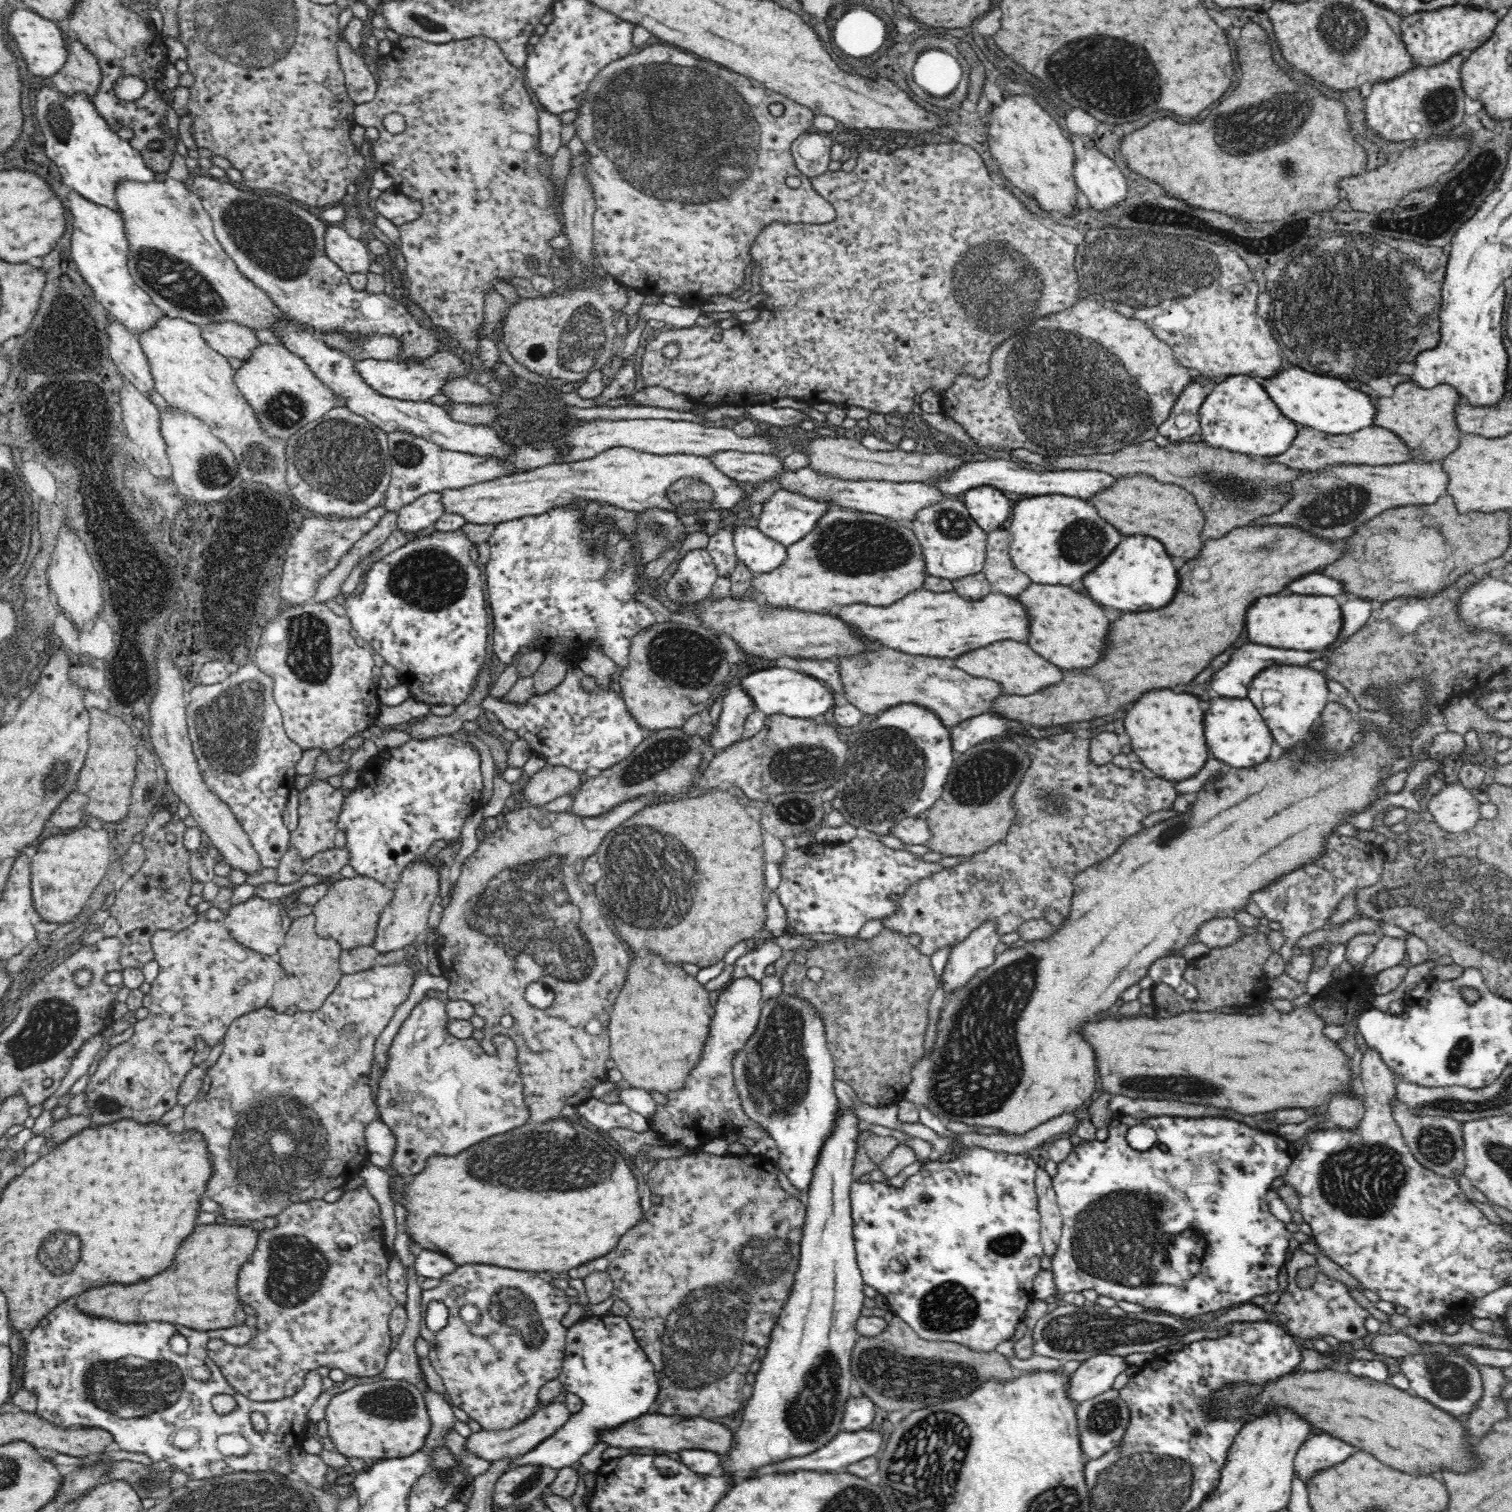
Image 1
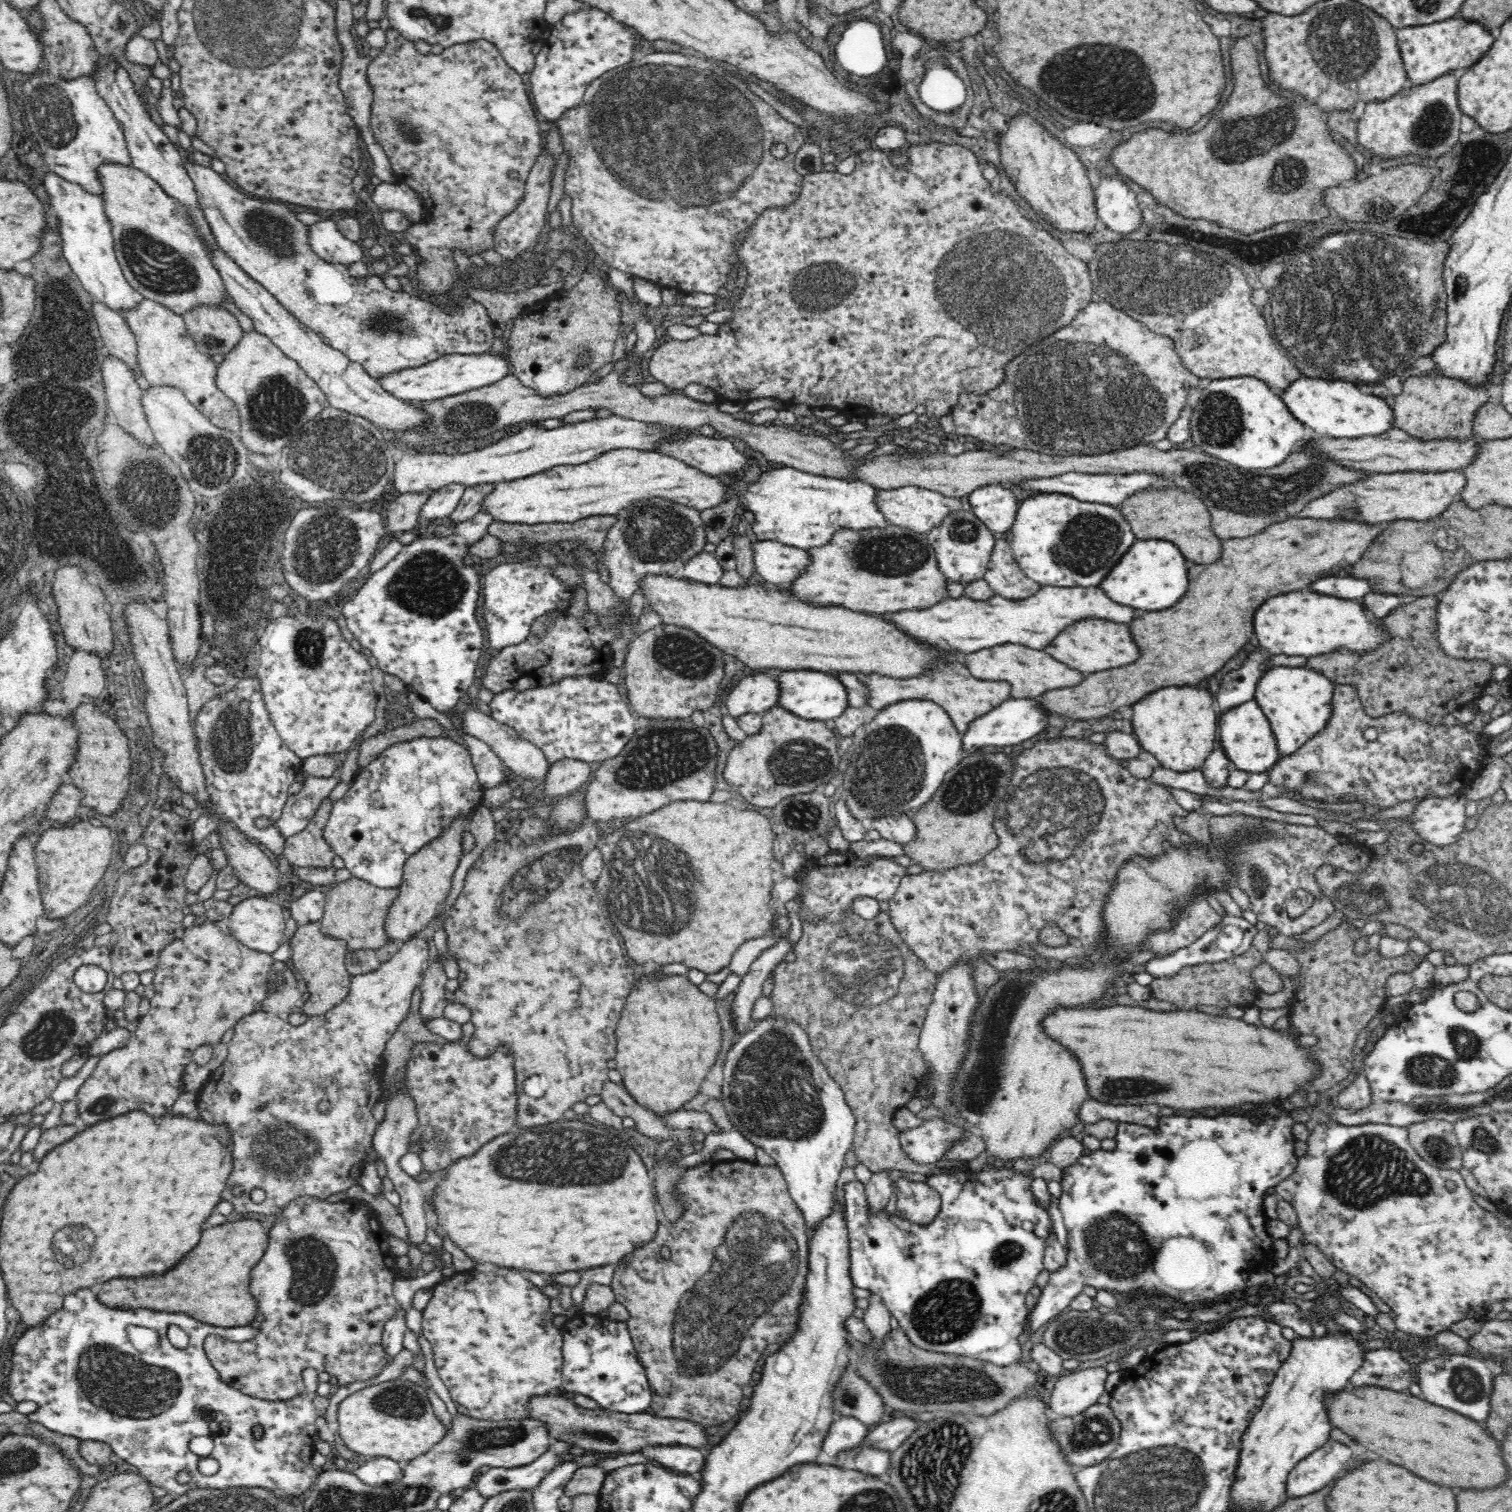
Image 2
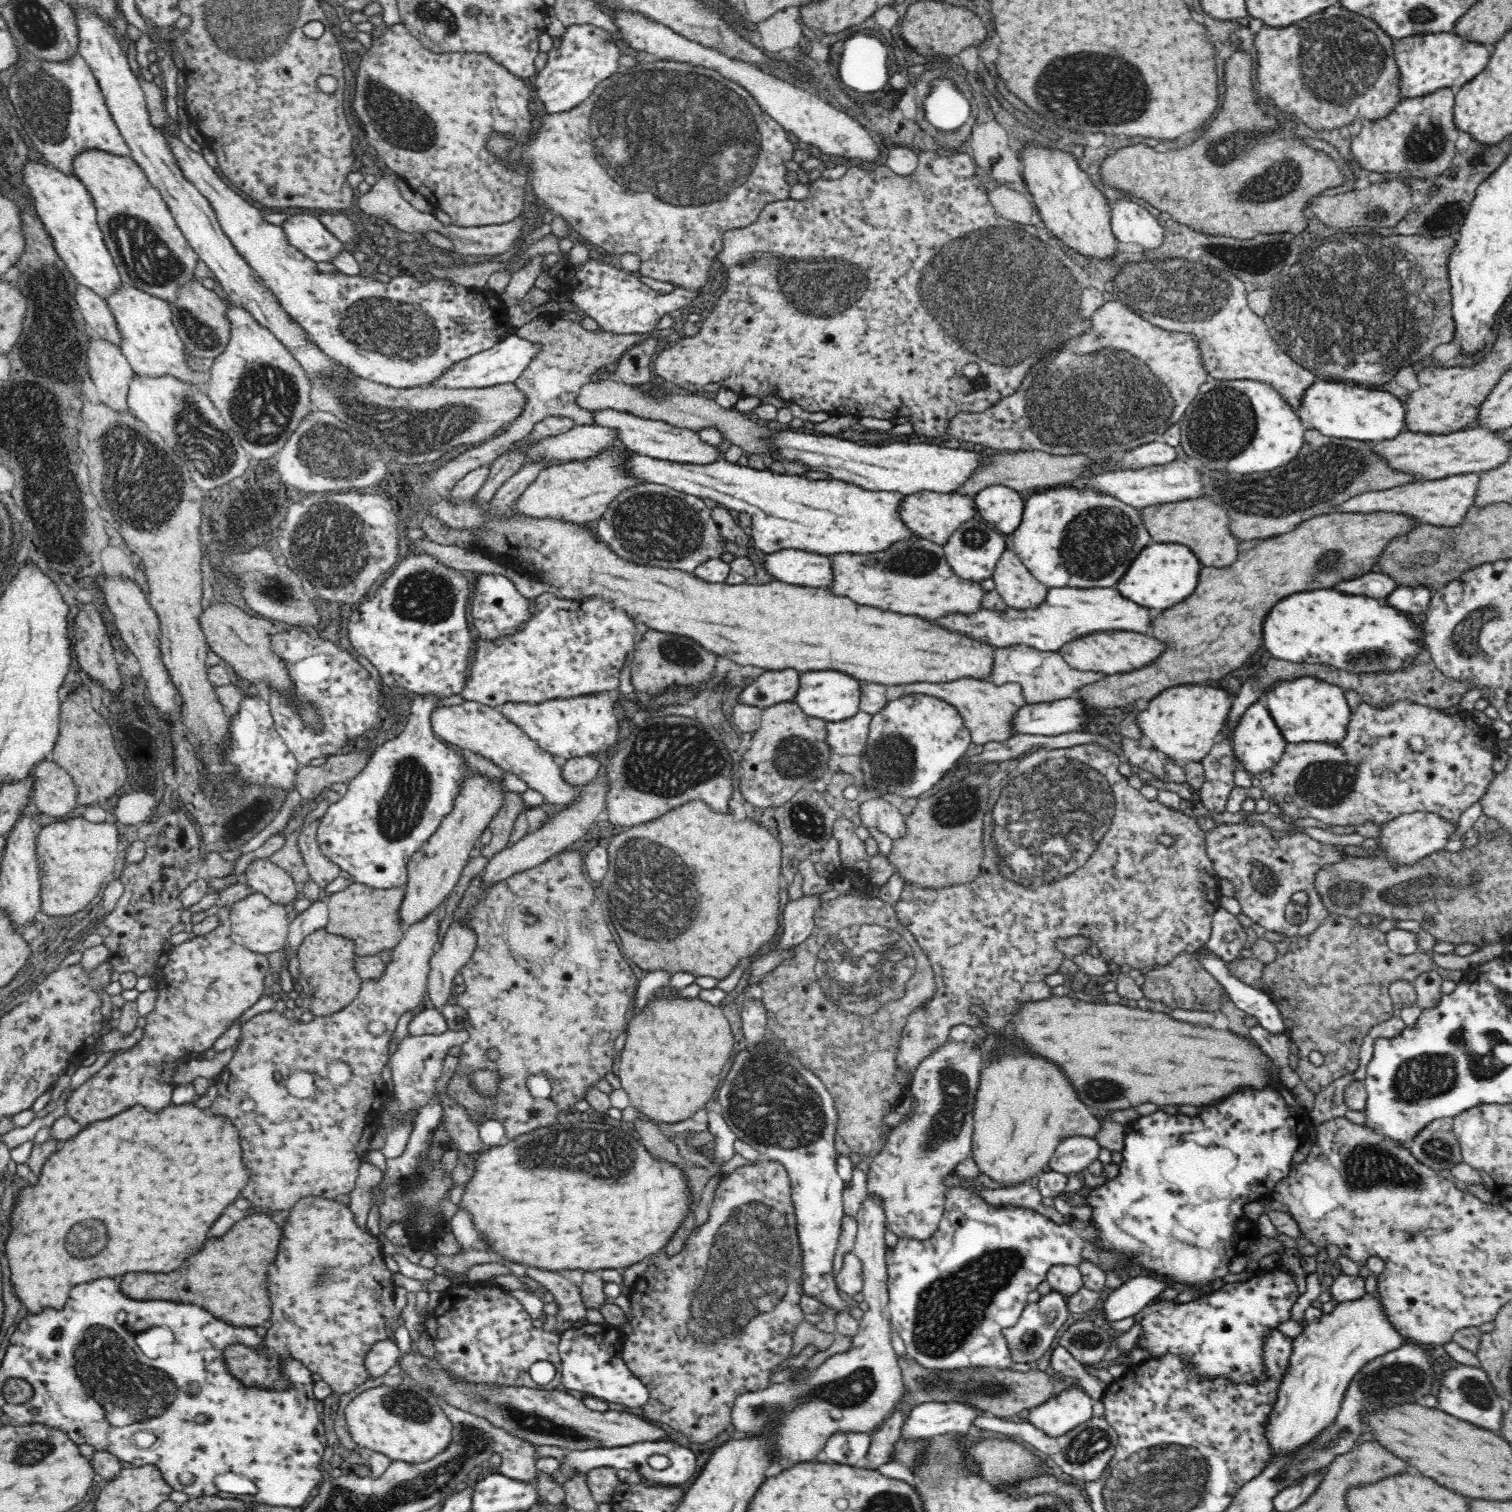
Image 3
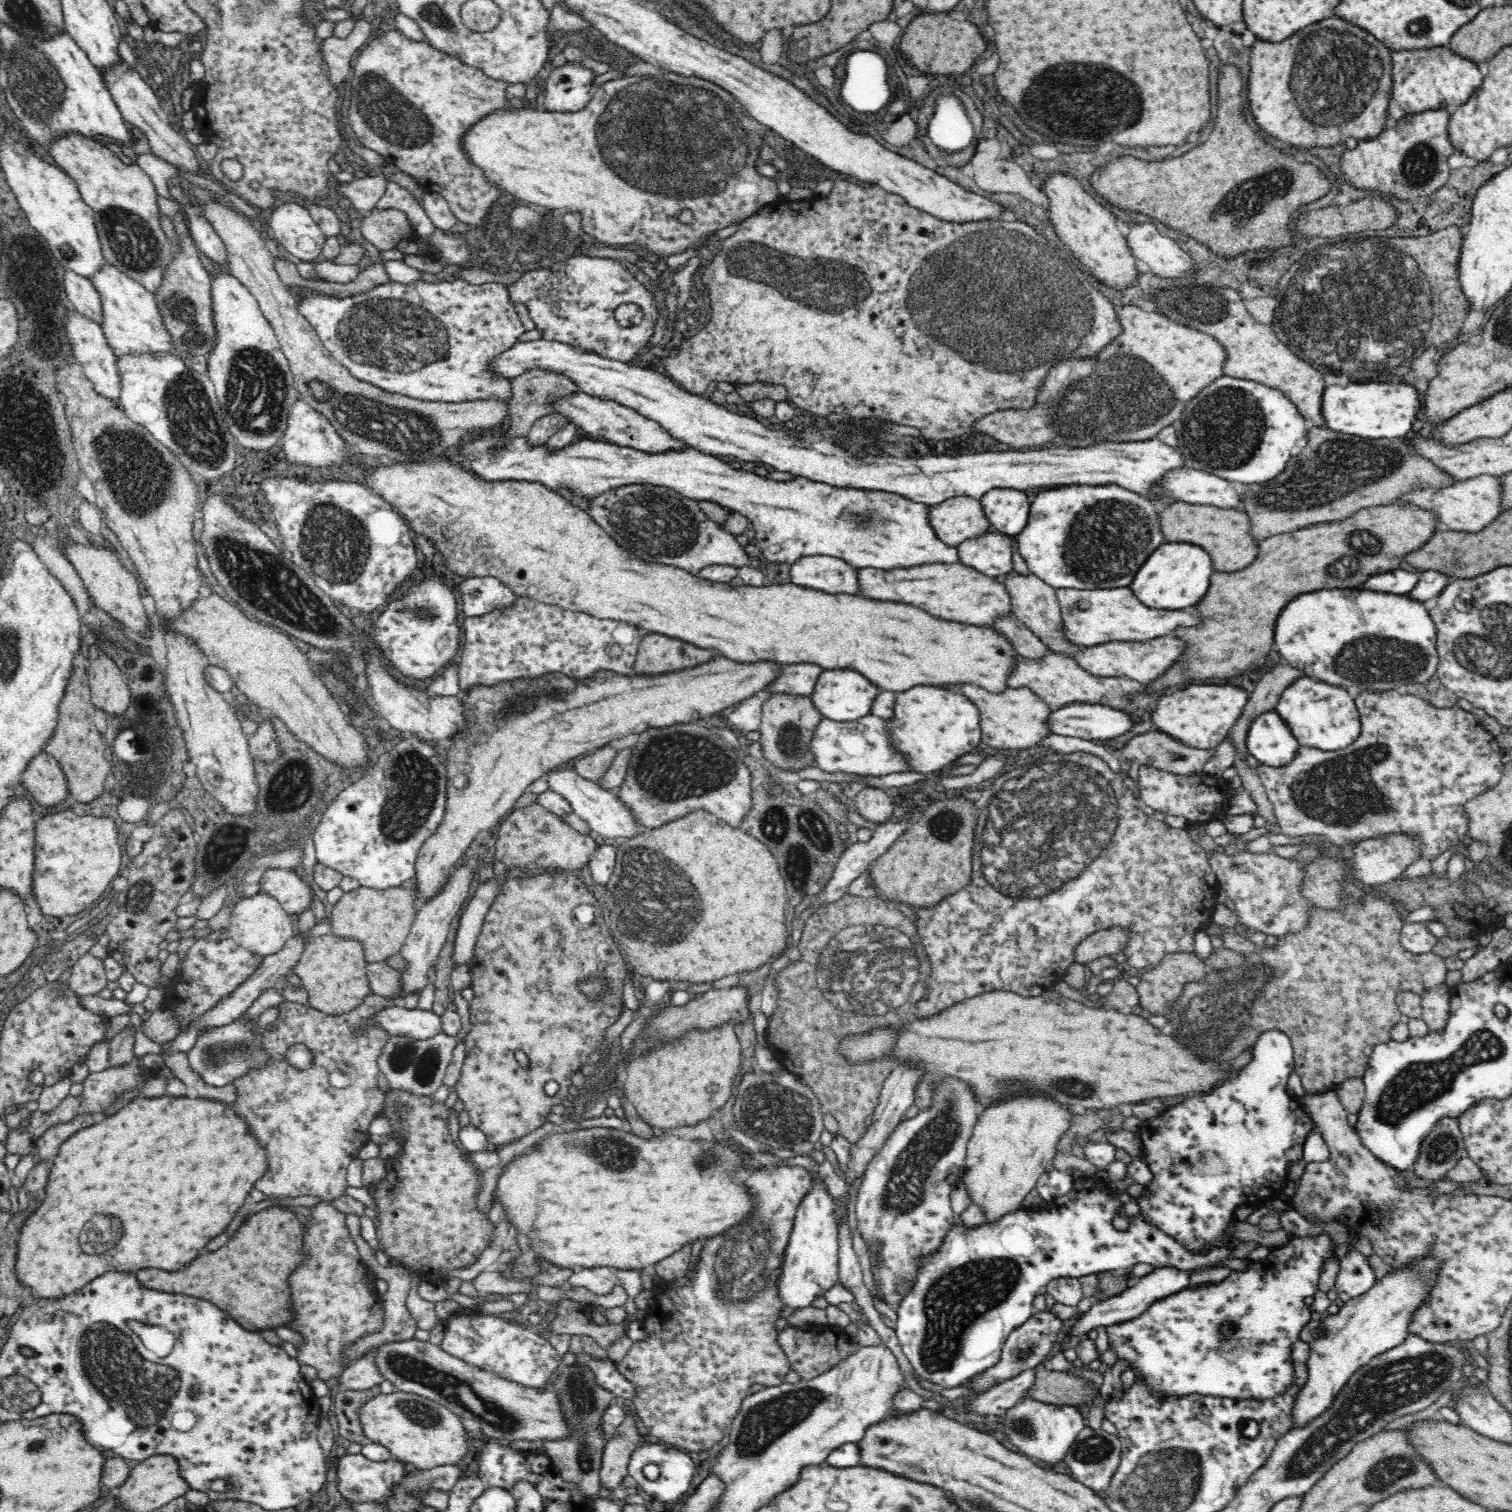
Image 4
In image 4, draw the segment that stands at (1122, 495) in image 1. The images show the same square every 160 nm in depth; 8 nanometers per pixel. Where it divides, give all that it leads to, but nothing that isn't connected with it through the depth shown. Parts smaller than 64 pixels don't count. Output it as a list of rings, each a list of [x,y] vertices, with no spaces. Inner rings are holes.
[[[1170,503],[1157,510],[1159,532],[1166,543],[1182,540],[1182,543],[1196,544],[1204,548],[1212,558],[1212,568],[1216,572],[1232,572],[1234,568],[1244,568],[1254,560],[1254,540],[1248,534],[1250,520],[1232,508],[1212,505]]]

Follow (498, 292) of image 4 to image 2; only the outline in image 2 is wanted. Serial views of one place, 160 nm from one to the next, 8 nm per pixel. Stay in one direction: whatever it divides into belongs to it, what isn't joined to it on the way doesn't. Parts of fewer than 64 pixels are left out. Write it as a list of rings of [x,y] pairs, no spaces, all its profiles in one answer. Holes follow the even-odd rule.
[[[188,164],[186,166],[188,176],[192,179],[193,187],[196,190],[196,197],[198,197],[198,205],[203,212],[203,217],[209,226],[209,231],[214,237],[215,246],[223,252],[238,265],[240,271],[246,273],[248,277],[255,280],[259,286],[264,287],[274,298],[275,302],[279,304],[286,312],[289,312],[294,318],[297,318],[305,327],[311,328],[316,334],[323,338],[324,343],[329,344],[332,348],[342,351],[348,358],[358,364],[361,364],[370,376],[377,378],[387,372],[394,372],[396,369],[401,368],[414,368],[416,365],[426,364],[428,361],[437,359],[439,356],[444,356],[450,353],[458,353],[461,355],[472,356],[489,354],[492,344],[494,344],[494,323],[490,320],[487,309],[480,303],[470,300],[462,300],[462,308],[458,310],[447,310],[447,308],[438,308],[436,304],[430,304],[429,300],[422,300],[420,296],[413,294],[411,291],[392,291],[386,287],[383,278],[378,276],[368,276],[366,278],[354,278],[349,274],[349,268],[342,264],[332,264],[330,261],[322,259],[318,253],[314,251],[310,245],[310,225],[304,224],[302,220],[298,220],[296,213],[292,212],[290,208],[286,208],[283,204],[278,202],[266,202],[263,200],[254,200],[248,198],[240,192],[236,192],[226,180],[220,177],[210,167],[204,167],[197,164]]]

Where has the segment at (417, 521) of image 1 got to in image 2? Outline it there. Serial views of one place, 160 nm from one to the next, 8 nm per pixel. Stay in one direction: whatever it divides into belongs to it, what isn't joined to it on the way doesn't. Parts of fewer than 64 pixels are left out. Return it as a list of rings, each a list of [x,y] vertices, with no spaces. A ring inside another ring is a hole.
[[[452,484],[433,492],[419,508],[418,519],[432,522],[440,520],[444,516],[450,516],[458,506],[464,489],[466,488],[463,486]]]

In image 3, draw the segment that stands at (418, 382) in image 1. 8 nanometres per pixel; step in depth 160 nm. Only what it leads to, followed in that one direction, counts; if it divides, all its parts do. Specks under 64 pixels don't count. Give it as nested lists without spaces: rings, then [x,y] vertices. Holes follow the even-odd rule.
[[[510,334],[510,336],[504,338],[502,342],[495,344],[492,348],[464,357],[462,360],[454,361],[445,371],[442,371],[435,379],[432,379],[429,382],[429,386],[449,388],[449,390],[462,388],[481,389],[515,382],[536,351],[537,344],[530,344],[516,334]]]

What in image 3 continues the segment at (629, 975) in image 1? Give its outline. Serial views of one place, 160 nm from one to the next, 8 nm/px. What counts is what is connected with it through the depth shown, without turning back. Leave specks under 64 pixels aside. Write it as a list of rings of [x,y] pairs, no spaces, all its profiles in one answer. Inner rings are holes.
[[[656,994],[634,1016],[628,1017],[625,1032],[626,1041],[617,1055],[615,1072],[628,1094],[629,1106],[656,1123],[688,1125],[692,1116],[717,1096],[722,1066],[734,1053],[733,1032],[723,1009],[700,996],[684,998],[678,994]]]

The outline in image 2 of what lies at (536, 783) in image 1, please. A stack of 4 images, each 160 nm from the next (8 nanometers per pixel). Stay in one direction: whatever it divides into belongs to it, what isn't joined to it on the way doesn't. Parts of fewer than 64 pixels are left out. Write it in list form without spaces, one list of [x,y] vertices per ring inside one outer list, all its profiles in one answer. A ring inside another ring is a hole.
[[[562,759],[549,766],[543,778],[542,794],[546,803],[553,804],[554,796],[569,796],[578,788],[584,787],[592,774],[587,762]]]

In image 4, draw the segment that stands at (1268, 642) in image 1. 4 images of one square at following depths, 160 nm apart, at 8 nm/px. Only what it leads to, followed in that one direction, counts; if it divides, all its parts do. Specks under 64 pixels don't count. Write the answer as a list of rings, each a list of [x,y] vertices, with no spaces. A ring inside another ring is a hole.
[[[1318,590],[1296,596],[1282,608],[1274,624],[1274,646],[1283,662],[1305,670],[1306,677],[1346,689],[1352,697],[1366,690],[1374,693],[1400,690],[1410,682],[1432,678],[1438,662],[1435,640],[1436,628],[1423,604],[1404,600],[1404,595],[1388,594],[1384,598],[1384,594],[1368,594],[1364,590]]]

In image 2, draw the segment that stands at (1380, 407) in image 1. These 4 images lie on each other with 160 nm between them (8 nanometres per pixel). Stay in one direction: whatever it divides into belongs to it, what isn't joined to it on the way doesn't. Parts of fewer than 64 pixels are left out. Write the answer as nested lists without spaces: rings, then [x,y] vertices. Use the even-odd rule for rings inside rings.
[[[1412,376],[1402,381],[1402,392],[1392,404],[1392,427],[1407,432],[1410,436],[1430,442],[1430,440],[1457,440],[1464,442],[1473,438],[1471,418],[1482,403],[1488,402],[1488,386],[1467,386],[1459,380],[1441,376]]]

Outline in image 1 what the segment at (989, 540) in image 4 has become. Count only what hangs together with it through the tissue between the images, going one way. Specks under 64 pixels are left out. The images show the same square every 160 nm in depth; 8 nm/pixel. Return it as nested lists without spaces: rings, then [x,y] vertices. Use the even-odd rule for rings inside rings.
[[[944,498],[919,508],[909,526],[921,548],[923,571],[929,576],[952,580],[982,570],[987,532],[977,525],[962,501]]]

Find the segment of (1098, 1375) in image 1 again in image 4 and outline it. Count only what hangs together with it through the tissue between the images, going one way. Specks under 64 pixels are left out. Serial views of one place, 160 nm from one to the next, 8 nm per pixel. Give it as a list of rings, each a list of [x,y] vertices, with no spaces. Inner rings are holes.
[[[1029,1398],[1020,1400],[1000,1417],[1002,1433],[1019,1452],[1034,1462],[1044,1462],[1046,1466],[1056,1466],[1069,1444],[1086,1425],[1086,1413],[1076,1405],[1044,1404]]]

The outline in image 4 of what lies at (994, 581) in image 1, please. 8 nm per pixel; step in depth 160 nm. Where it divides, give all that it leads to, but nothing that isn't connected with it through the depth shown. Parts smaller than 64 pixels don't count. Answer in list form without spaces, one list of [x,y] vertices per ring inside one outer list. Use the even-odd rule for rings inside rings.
[[[1010,569],[1004,573],[1003,587],[1006,589],[1010,599],[1011,612],[1052,652],[1064,653],[1071,656],[1082,647],[1074,647],[1072,643],[1064,641],[1060,635],[1062,628],[1062,617],[1060,617],[1060,606],[1054,587],[1040,580],[1035,574],[1020,574],[1018,570]]]

